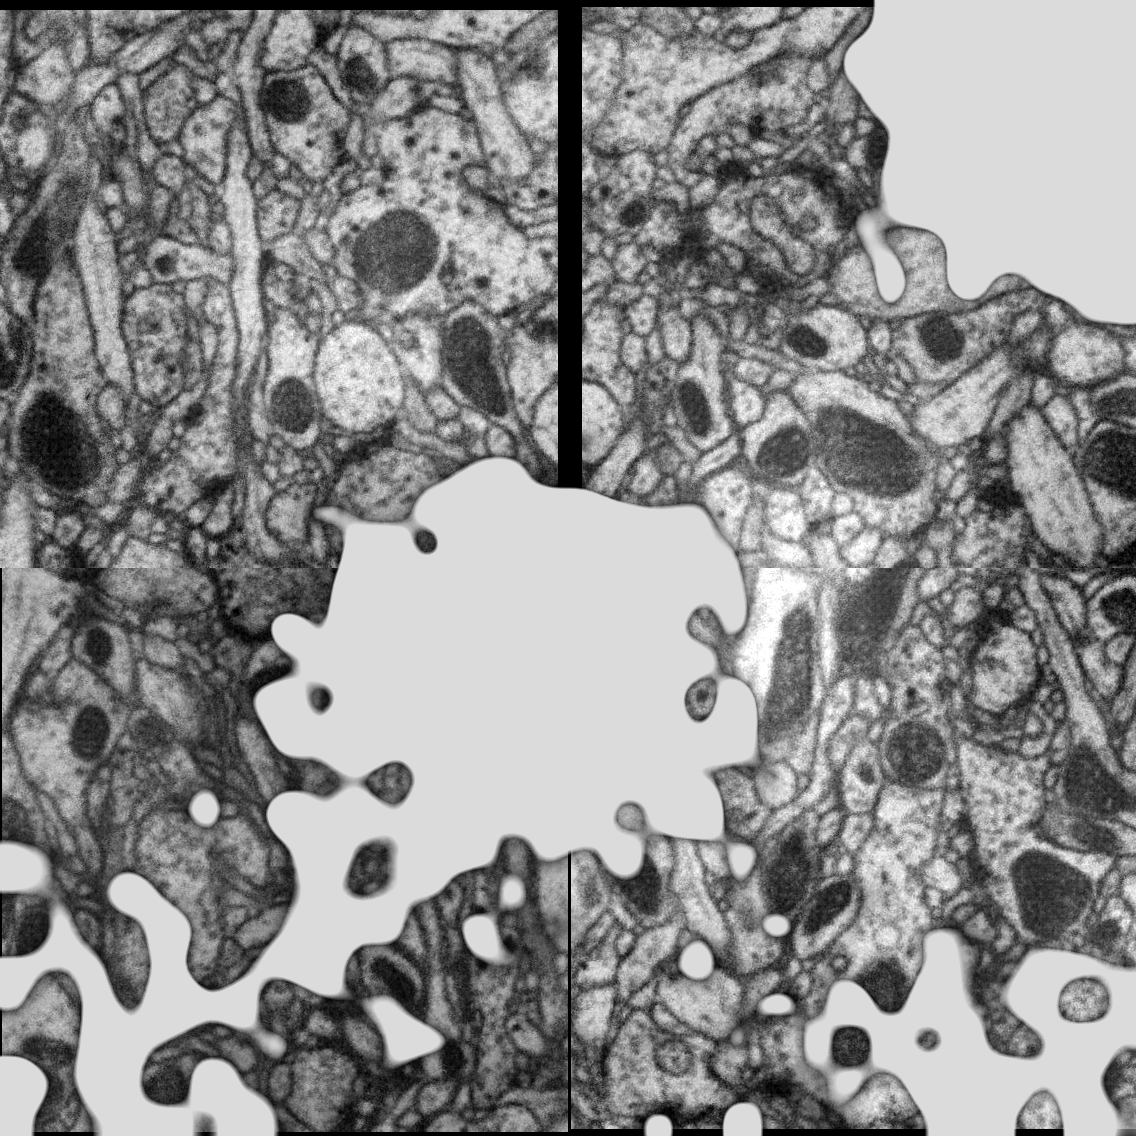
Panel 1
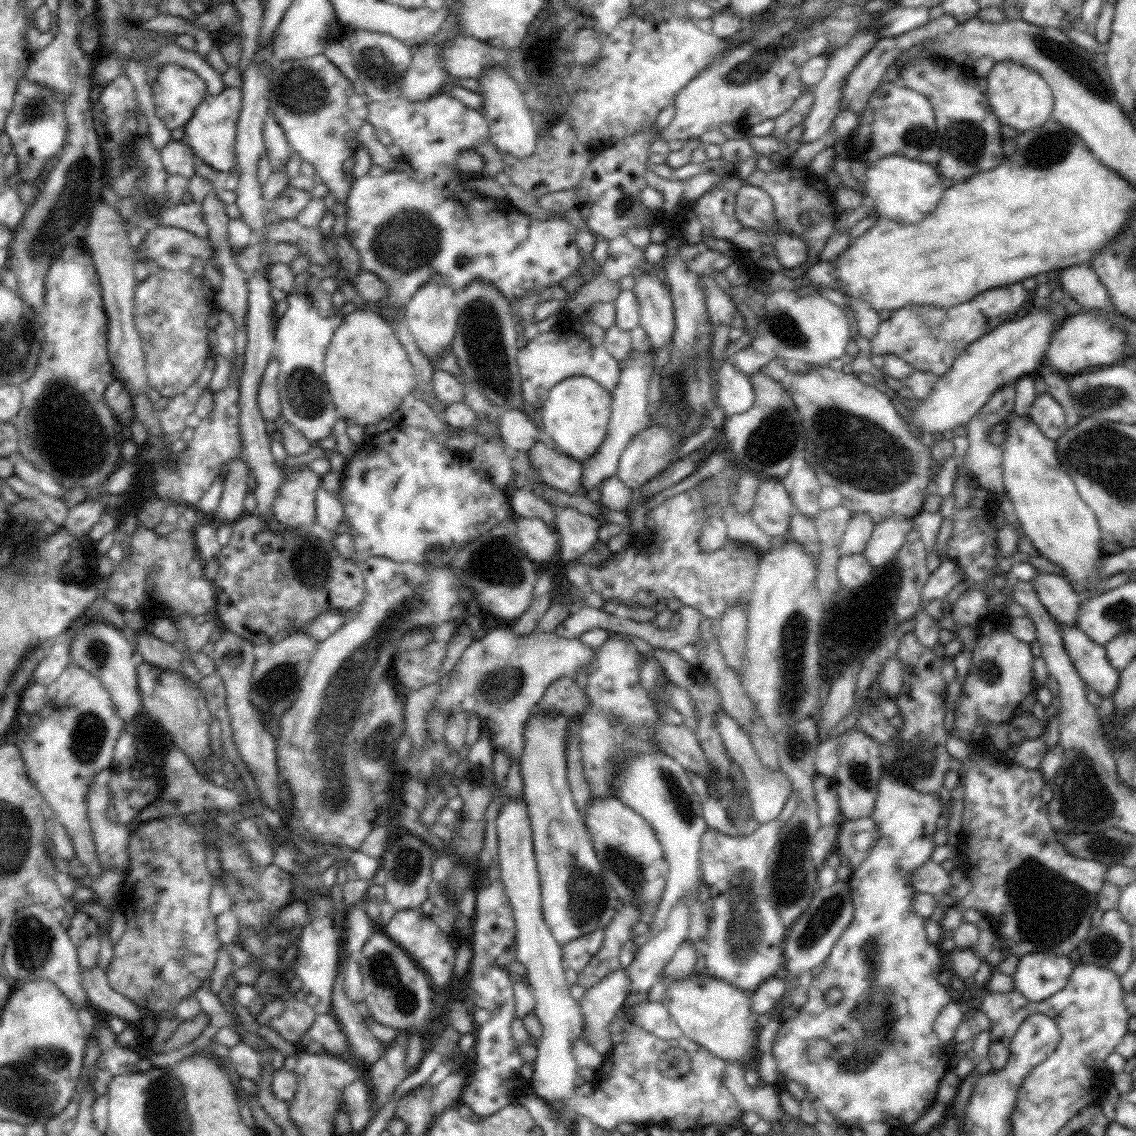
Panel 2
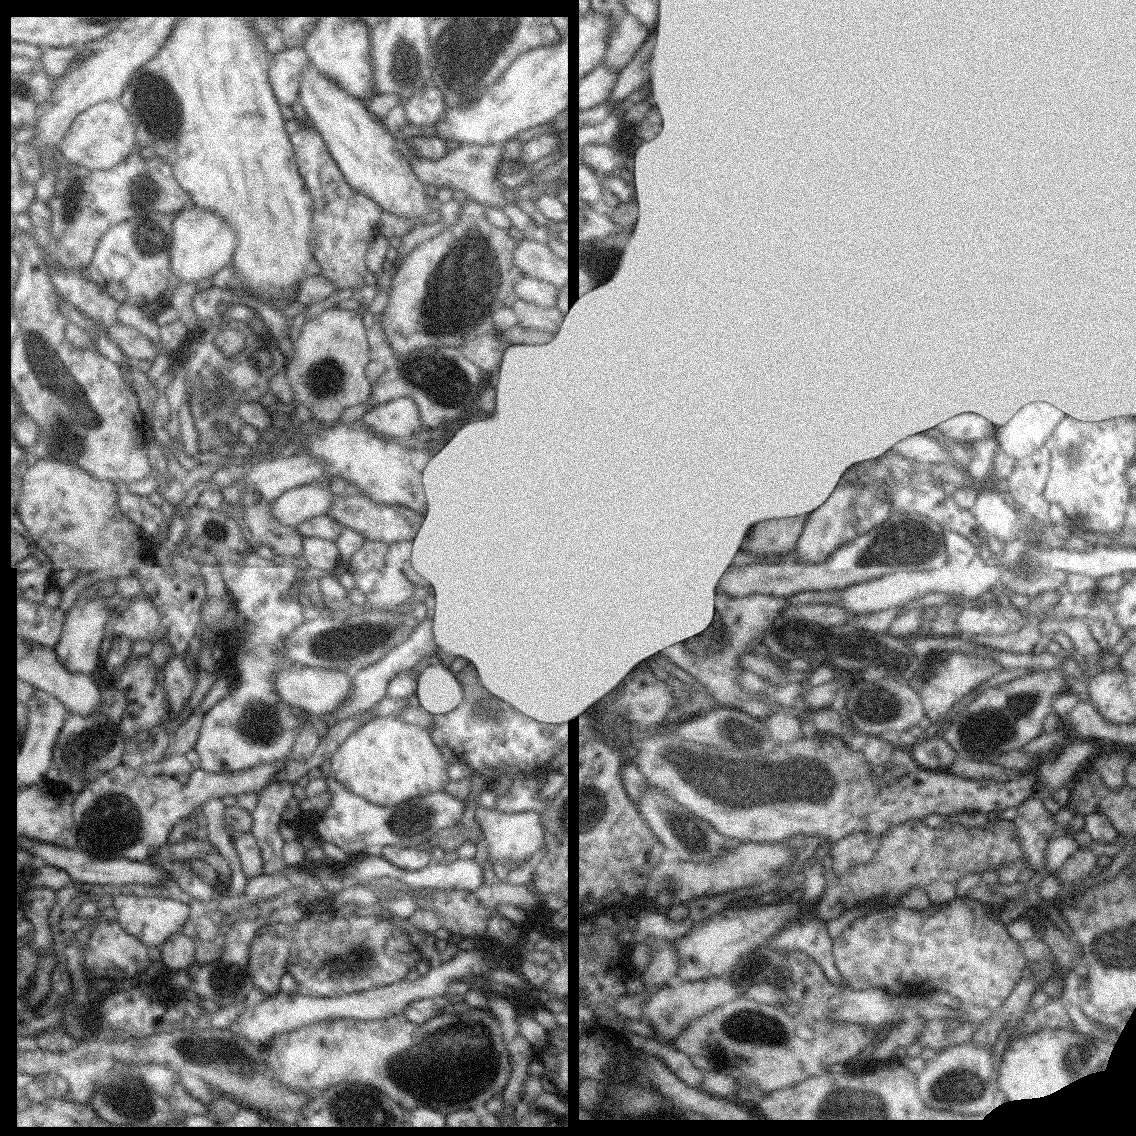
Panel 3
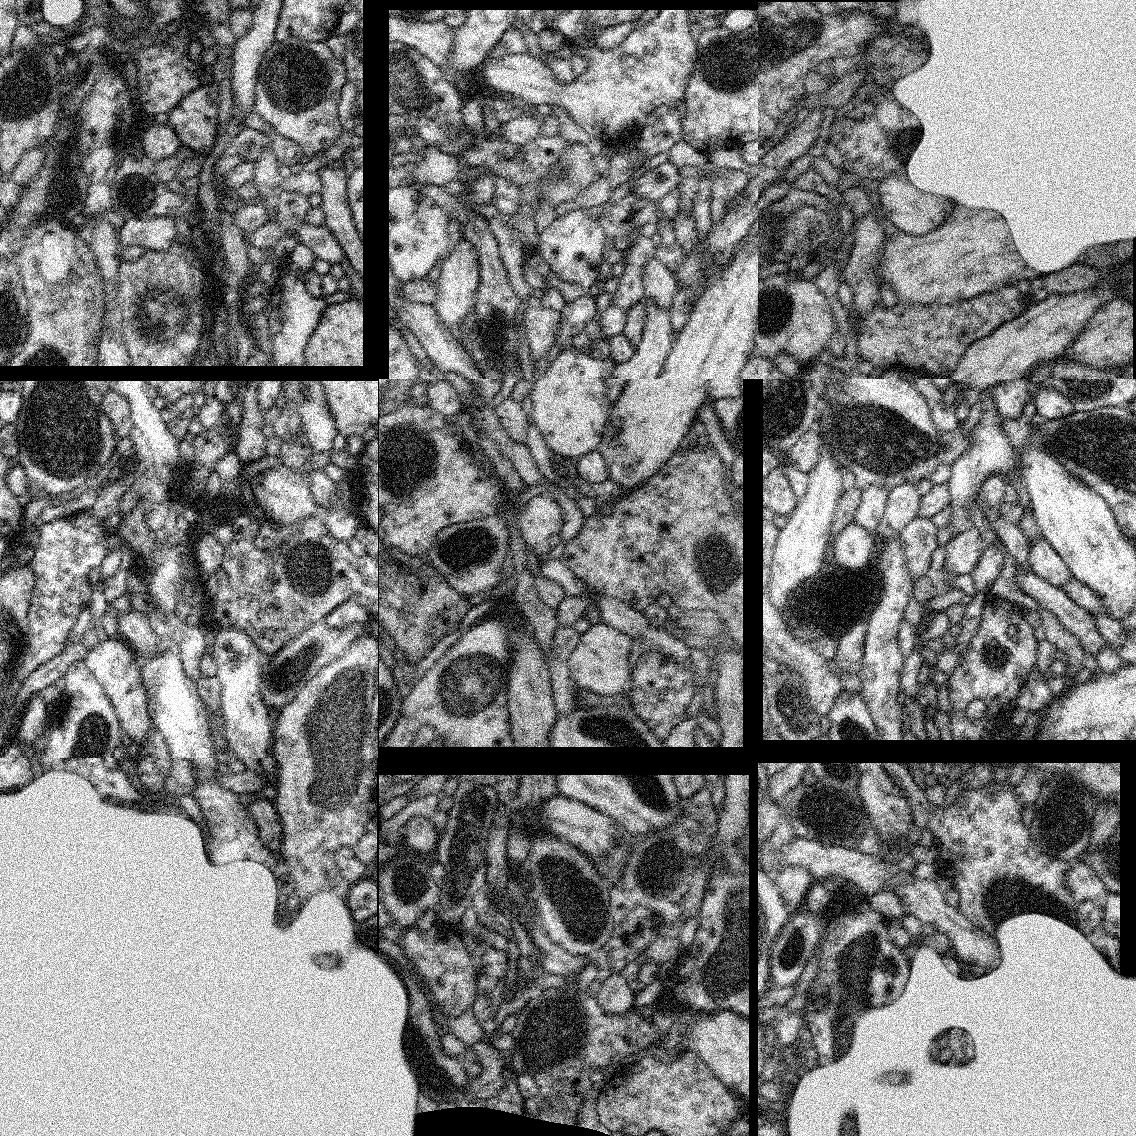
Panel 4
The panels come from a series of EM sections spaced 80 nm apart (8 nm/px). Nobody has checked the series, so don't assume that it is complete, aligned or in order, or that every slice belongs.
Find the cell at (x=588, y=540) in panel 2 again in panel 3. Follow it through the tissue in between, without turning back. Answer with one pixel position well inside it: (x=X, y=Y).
(x=369, y=686)

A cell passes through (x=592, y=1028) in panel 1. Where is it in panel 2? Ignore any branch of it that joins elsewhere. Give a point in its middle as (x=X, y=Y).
(x=599, y=1004)

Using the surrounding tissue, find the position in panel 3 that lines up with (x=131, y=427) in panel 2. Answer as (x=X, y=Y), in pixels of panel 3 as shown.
(x=448, y=996)

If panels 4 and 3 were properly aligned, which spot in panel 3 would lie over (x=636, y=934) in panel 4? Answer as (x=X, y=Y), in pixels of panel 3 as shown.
(x=927, y=489)

